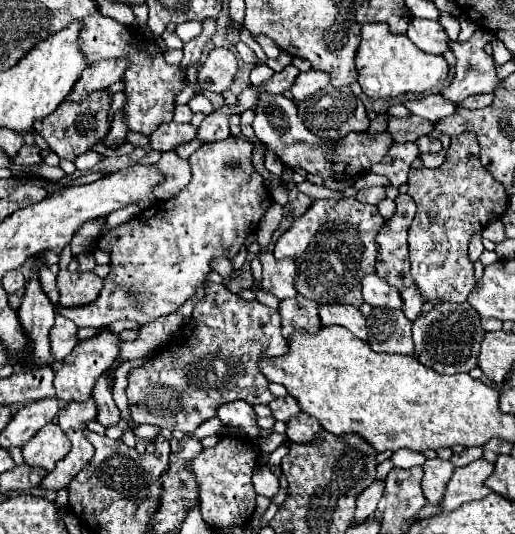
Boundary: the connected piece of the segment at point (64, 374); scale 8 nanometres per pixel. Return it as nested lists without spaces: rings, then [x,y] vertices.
[[[107,328],[99,330],[99,334],[95,334],[93,338],[81,340],[81,342],[71,350],[71,354],[63,360],[61,370],[55,372],[57,398],[61,398],[61,400],[65,400],[65,402],[81,402],[81,400],[85,402],[85,400],[91,396],[97,378],[117,360],[121,342],[123,342],[123,340],[119,338],[119,334],[113,334],[113,332],[109,332]]]

